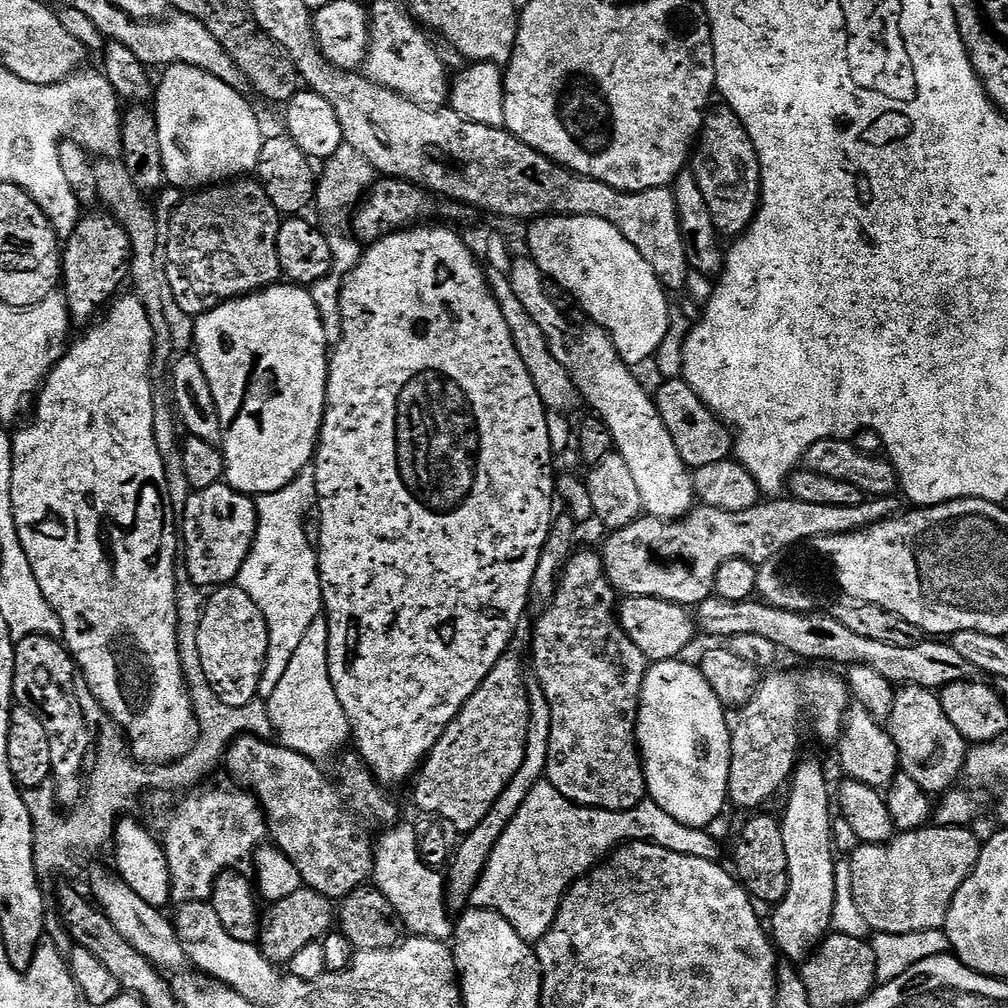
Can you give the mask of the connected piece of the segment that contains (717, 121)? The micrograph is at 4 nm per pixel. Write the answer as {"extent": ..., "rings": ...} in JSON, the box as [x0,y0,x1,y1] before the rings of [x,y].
{"extent":[694,107,760,238],"rings":[[[713,107],[704,118],[704,129],[694,149],[694,171],[717,233],[735,238],[751,226],[760,207],[760,163],[738,114],[730,107],[719,107]]]}

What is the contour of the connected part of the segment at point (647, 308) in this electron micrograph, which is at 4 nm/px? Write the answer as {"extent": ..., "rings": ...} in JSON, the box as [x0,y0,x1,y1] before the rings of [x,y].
{"extent":[527,216,670,364],"rings":[[[545,216],[533,224],[527,251],[545,277],[561,284],[592,315],[591,323],[611,336],[625,364],[649,363],[666,338],[670,313],[669,293],[650,270],[650,262],[602,218]]]}

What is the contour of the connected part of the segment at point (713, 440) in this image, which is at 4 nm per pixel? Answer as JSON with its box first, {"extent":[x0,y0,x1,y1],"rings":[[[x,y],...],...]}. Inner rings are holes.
{"extent":[654,378,734,470],"rings":[[[682,378],[665,379],[661,384],[661,388],[654,392],[656,409],[662,414],[662,422],[666,422],[666,430],[670,430],[670,438],[674,438],[674,446],[678,446],[678,454],[682,454],[682,462],[695,470],[710,466],[710,462],[729,459],[734,452],[733,429],[713,414]]]}

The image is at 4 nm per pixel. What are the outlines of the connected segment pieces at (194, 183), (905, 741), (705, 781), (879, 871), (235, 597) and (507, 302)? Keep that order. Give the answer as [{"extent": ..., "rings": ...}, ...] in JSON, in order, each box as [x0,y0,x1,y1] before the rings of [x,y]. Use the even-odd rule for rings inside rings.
[{"extent":[154,64,266,190],"rings":[[[169,64],[163,69],[164,77],[159,77],[158,83],[154,88],[154,111],[158,122],[158,139],[162,142],[162,166],[164,167],[164,179],[169,185],[173,184],[176,188],[188,188],[187,190],[203,190],[211,185],[221,185],[225,182],[235,181],[237,178],[247,177],[252,172],[255,173],[260,166],[260,155],[262,146],[266,139],[266,132],[260,129],[260,120],[256,117],[256,112],[252,109],[250,101],[244,97],[245,93],[239,88],[226,86],[214,74],[203,72],[201,68],[195,68],[189,64]]]},{"extent":[890,684,970,794],"rings":[[[917,684],[897,687],[892,703],[890,731],[900,755],[899,771],[910,774],[910,778],[914,778],[922,790],[930,794],[943,794],[959,781],[956,779],[961,779],[964,763],[968,761],[970,744],[958,726],[950,722],[946,710],[942,710],[939,695],[933,689]]]},{"extent":[636,659,732,828],"rings":[[[687,659],[678,660],[658,660],[649,667],[648,672],[644,675],[644,685],[640,691],[640,714],[636,717],[636,746],[640,750],[640,759],[644,766],[644,780],[648,784],[647,795],[658,806],[662,806],[662,810],[666,810],[666,814],[670,814],[670,818],[678,818],[678,822],[682,822],[682,826],[694,826],[695,828],[713,827],[712,823],[719,818],[724,812],[724,807],[729,807],[728,799],[728,779],[730,778],[730,762],[732,761],[732,728],[730,720],[726,715],[724,704],[718,698],[718,694],[714,694],[714,690],[710,690],[710,682],[706,682],[706,678],[700,673],[699,667],[695,663],[687,664]]]},{"extent":[848,826,982,934],"rings":[[[925,826],[914,830],[913,832],[902,832],[892,837],[889,844],[860,844],[850,854],[848,865],[850,866],[850,878],[854,882],[854,902],[858,902],[862,915],[866,918],[866,922],[872,928],[873,933],[885,932],[886,934],[914,934],[922,930],[930,930],[931,932],[943,929],[946,918],[950,914],[950,906],[954,902],[954,894],[958,894],[958,890],[962,886],[962,882],[966,882],[966,878],[972,876],[974,866],[978,866],[978,858],[980,857],[980,849],[982,847],[981,837],[976,837],[972,833],[971,827],[966,828],[942,828],[939,826]]]},{"extent":[198,586,268,708],"rings":[[[220,586],[207,597],[204,611],[200,614],[198,638],[198,654],[202,658],[202,670],[206,674],[206,682],[214,690],[214,694],[222,703],[231,708],[247,708],[252,699],[260,696],[260,679],[264,673],[264,663],[268,657],[268,627],[266,618],[262,618],[262,610],[254,606],[254,598],[246,594],[238,586]]]},{"extent":[487,270,578,413],"rings":[[[492,270],[487,273],[487,277],[494,298],[510,326],[514,346],[518,350],[518,354],[522,354],[522,362],[526,362],[526,370],[530,370],[530,378],[534,378],[534,386],[542,398],[545,408],[567,413],[568,408],[574,407],[576,400],[578,402],[578,393],[570,374],[566,374],[566,369],[558,363],[558,358],[554,358],[554,354],[550,354],[550,342],[546,342],[546,334],[542,334],[538,322],[534,322],[534,318],[530,318],[530,313],[522,307],[518,294],[514,294],[514,286],[509,273]]]}]

